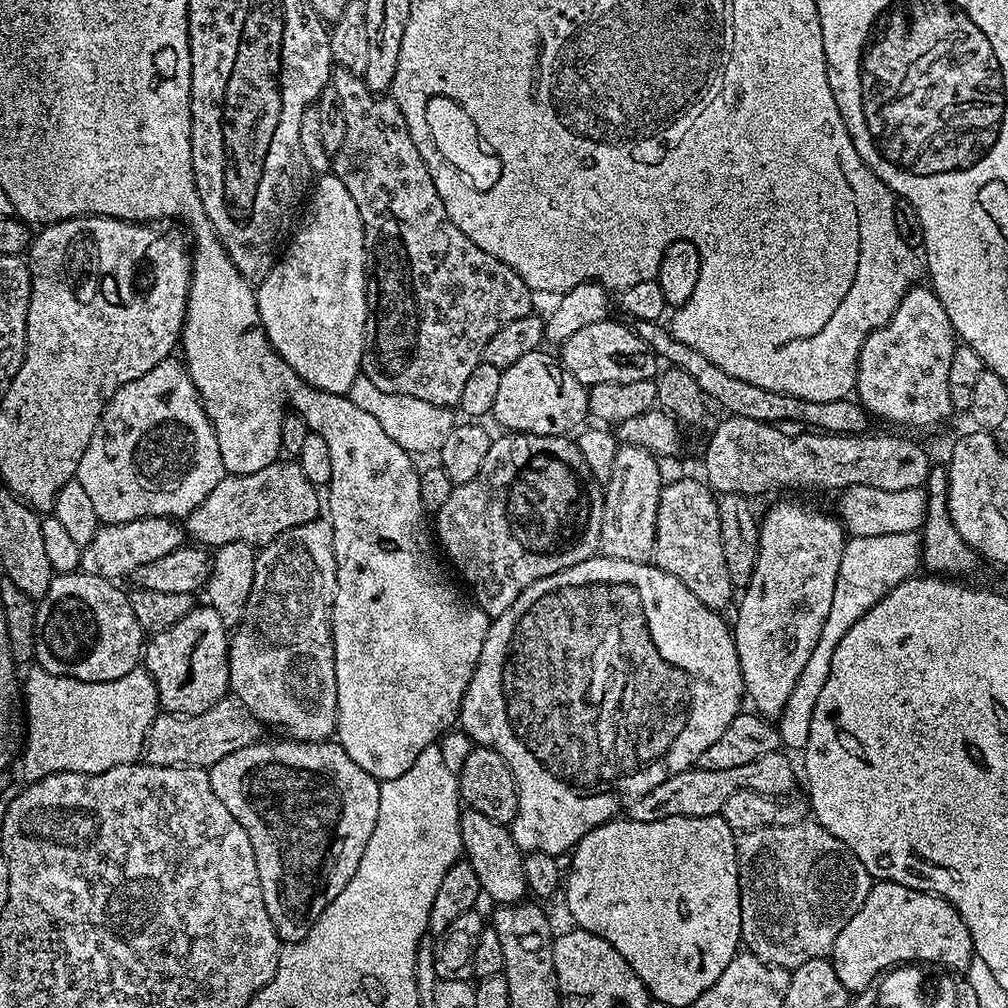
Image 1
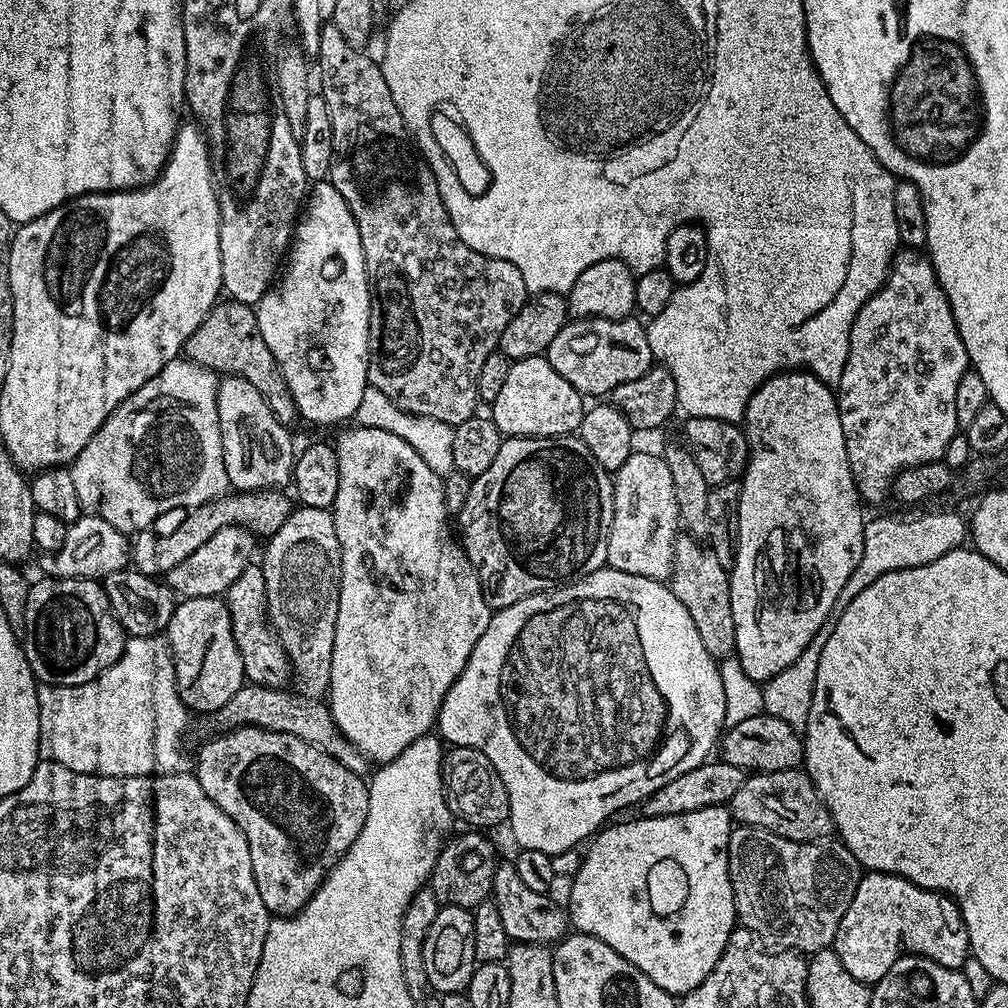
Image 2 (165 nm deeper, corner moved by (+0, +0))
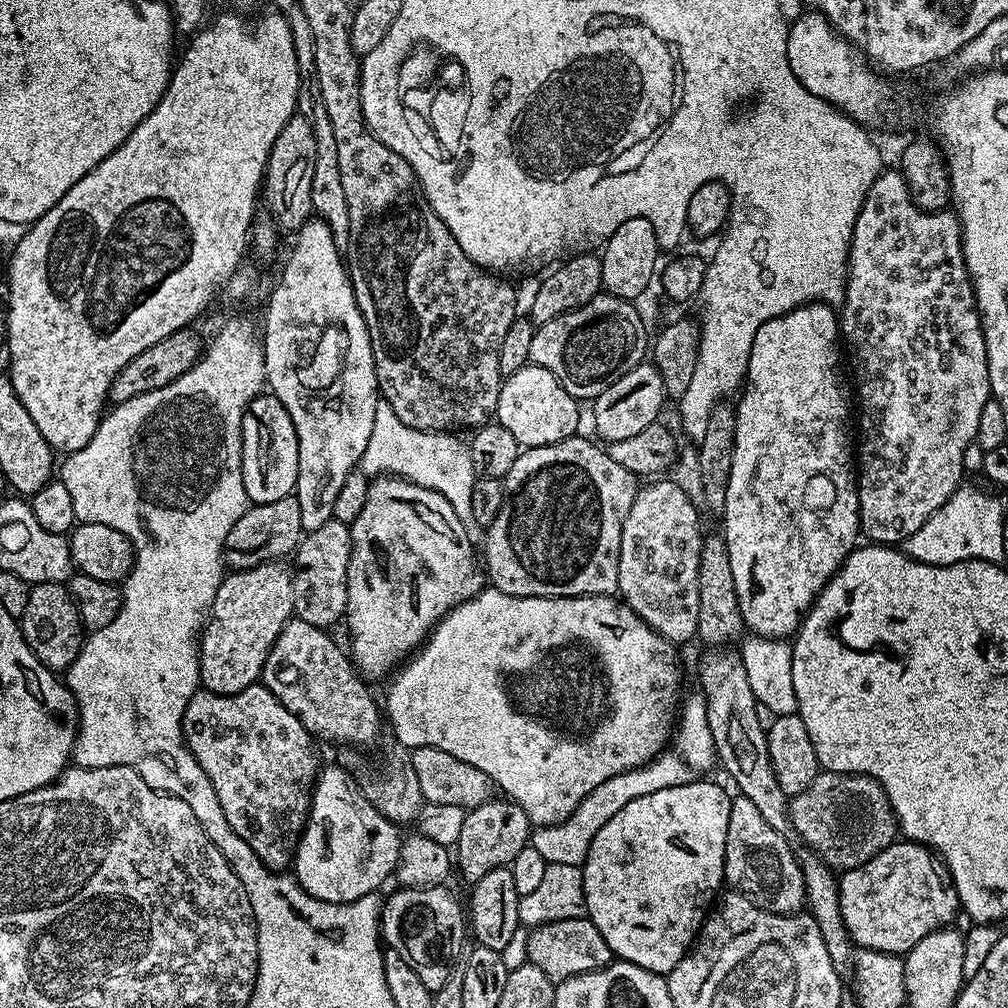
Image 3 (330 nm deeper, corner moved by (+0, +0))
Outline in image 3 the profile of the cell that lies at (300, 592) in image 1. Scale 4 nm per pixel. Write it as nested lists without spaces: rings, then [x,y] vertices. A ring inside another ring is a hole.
[[[333,518],[326,526],[307,533],[294,553],[295,571],[292,572],[292,606],[301,620],[325,630],[331,629],[336,619],[348,611],[348,563],[352,549],[349,525]]]

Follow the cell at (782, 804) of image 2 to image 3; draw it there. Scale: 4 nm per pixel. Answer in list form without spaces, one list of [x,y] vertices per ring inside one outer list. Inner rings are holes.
[[[821,771],[802,794],[791,797],[788,819],[791,831],[796,831],[803,843],[833,870],[862,866],[891,846],[898,836],[890,798],[872,776]]]

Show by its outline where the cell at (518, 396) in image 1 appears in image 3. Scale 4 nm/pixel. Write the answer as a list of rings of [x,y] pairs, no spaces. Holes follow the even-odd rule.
[[[531,362],[516,372],[507,373],[498,394],[495,419],[520,443],[521,449],[550,446],[577,435],[580,408],[576,397],[564,389],[562,382],[542,366]]]

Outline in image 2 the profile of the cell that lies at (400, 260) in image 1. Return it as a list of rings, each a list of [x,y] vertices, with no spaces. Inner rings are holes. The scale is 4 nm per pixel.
[[[328,22],[321,30],[321,46],[318,63],[322,70],[323,98],[328,111],[332,113],[332,171],[330,183],[346,198],[348,209],[354,214],[354,222],[358,226],[358,234],[364,251],[364,265],[368,275],[368,287],[372,290],[372,309],[368,319],[368,383],[371,387],[382,390],[390,402],[394,402],[403,412],[409,416],[416,416],[425,420],[437,420],[442,424],[453,426],[466,422],[471,416],[477,415],[476,404],[480,399],[480,375],[482,366],[486,366],[486,358],[497,351],[502,334],[506,326],[522,310],[524,304],[529,303],[530,293],[522,274],[518,274],[518,266],[514,266],[505,260],[499,260],[493,256],[482,254],[466,242],[454,230],[450,214],[442,202],[442,194],[438,190],[436,176],[432,173],[432,165],[427,156],[416,147],[415,139],[404,127],[404,119],[394,106],[394,98],[390,98],[390,86],[386,86],[386,78],[382,74],[379,63],[368,55],[367,51],[351,44],[338,26]]]

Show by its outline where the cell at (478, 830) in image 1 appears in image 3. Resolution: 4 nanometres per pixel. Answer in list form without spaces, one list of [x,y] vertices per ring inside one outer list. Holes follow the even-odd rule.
[[[585,917],[533,927],[529,934],[526,942],[527,961],[538,966],[538,970],[542,970],[542,974],[546,974],[546,978],[550,978],[555,985],[562,983],[566,978],[605,968],[614,960],[610,946],[606,938],[602,938],[598,926],[594,926],[592,921]]]

